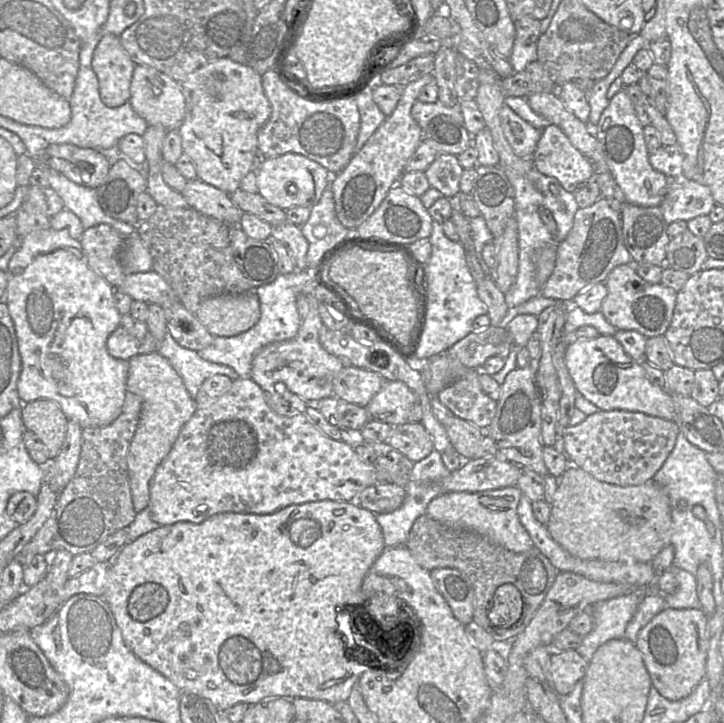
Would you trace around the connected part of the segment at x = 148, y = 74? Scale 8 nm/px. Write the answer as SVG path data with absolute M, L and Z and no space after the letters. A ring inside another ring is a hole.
M135 65L130 84L129 103L148 125L161 125L167 131L178 129L185 117L185 98L181 83L146 65Z

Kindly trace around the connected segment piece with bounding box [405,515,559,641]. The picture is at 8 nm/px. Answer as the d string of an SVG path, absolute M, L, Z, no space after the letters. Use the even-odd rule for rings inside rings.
M422 515L415 520L405 545L424 569L432 571L436 568L454 568L468 577L474 590L473 620L485 629L494 641L516 637L526 628L559 572L536 546L525 552L513 552L479 533L451 528L428 515ZM507 583L513 584L520 592L523 611L515 625L510 628L498 628L490 622L487 606L496 589Z

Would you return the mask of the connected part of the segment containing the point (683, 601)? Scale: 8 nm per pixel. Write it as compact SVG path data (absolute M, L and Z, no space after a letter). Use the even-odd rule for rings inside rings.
M671 565L666 570L670 571L678 582L678 589L674 594L664 595L666 608L700 609L701 604L697 595L695 576L674 565Z

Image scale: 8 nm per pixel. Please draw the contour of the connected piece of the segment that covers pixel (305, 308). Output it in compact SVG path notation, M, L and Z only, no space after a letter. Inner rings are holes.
M313 293L298 295L296 305L300 327L297 335L292 339L274 342L263 347L253 358L250 378L263 391L272 389L277 382L282 382L291 392L305 401L334 395L333 380L345 363L341 358L329 353L320 343L319 330L323 322L318 311L319 303Z

